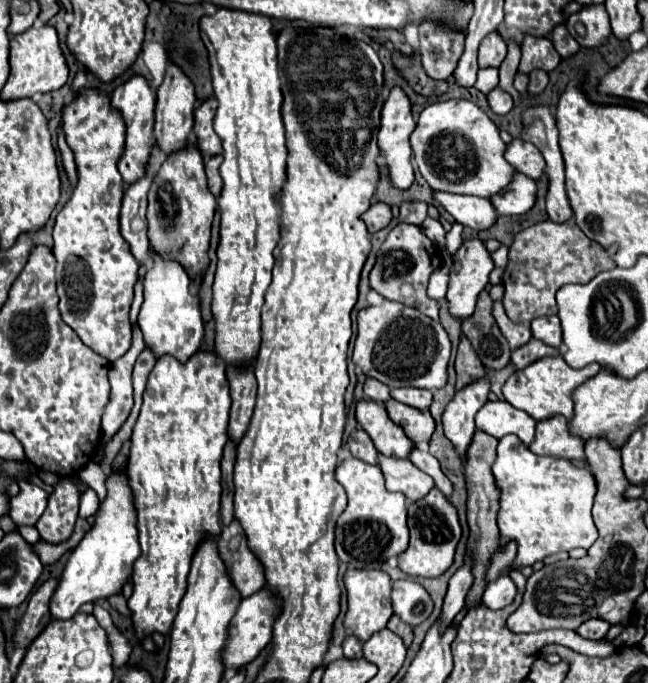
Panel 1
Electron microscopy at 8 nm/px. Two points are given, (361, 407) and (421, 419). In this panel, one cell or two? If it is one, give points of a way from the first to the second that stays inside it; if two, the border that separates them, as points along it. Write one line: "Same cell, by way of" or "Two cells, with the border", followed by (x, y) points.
Two cells, with the border (384, 404), (392, 422), (400, 426), (406, 433), (406, 436), (412, 442), (415, 442), (415, 445)

